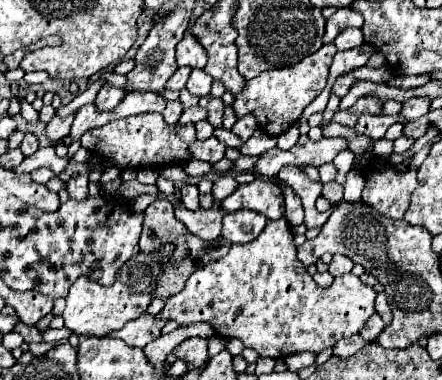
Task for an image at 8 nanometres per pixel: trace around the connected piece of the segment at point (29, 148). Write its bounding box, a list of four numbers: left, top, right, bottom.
[20,133,39,157]

